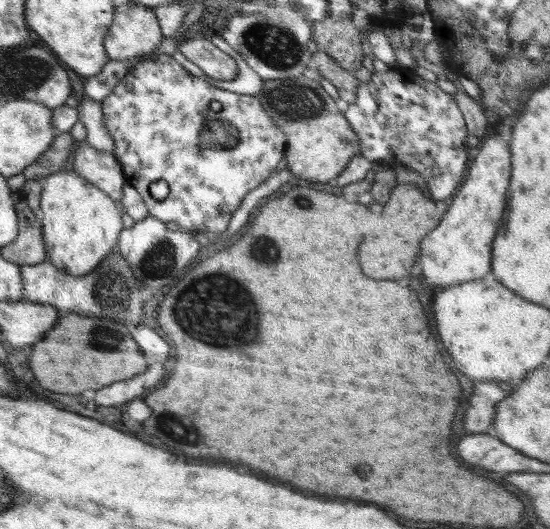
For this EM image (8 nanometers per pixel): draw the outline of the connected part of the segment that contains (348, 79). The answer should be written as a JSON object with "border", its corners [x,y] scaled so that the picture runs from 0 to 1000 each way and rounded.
{"border":[[[584,96],[569,100],[564,127],[578,129],[585,144],[604,155],[616,176],[624,200],[647,191],[655,151],[642,138],[613,123],[607,110]]]}

